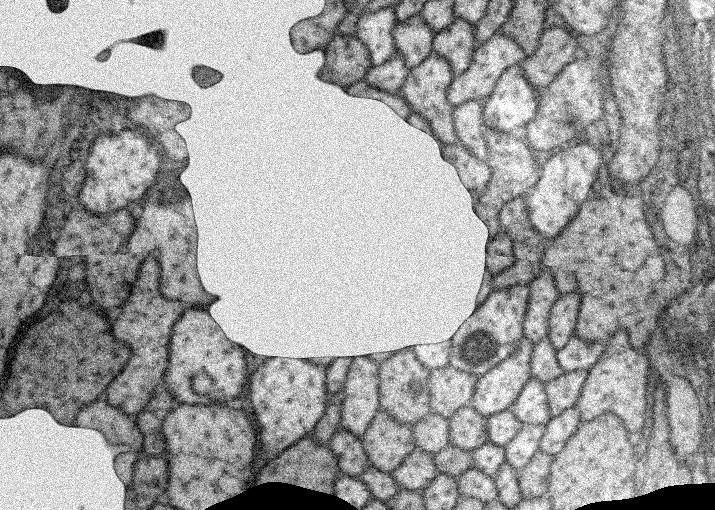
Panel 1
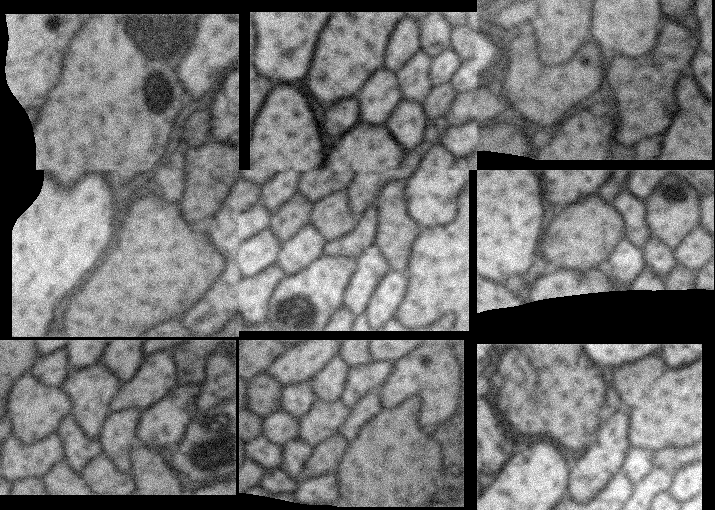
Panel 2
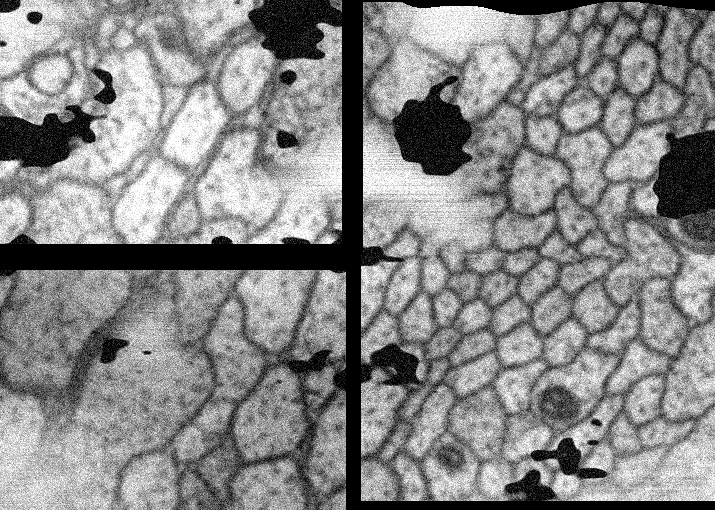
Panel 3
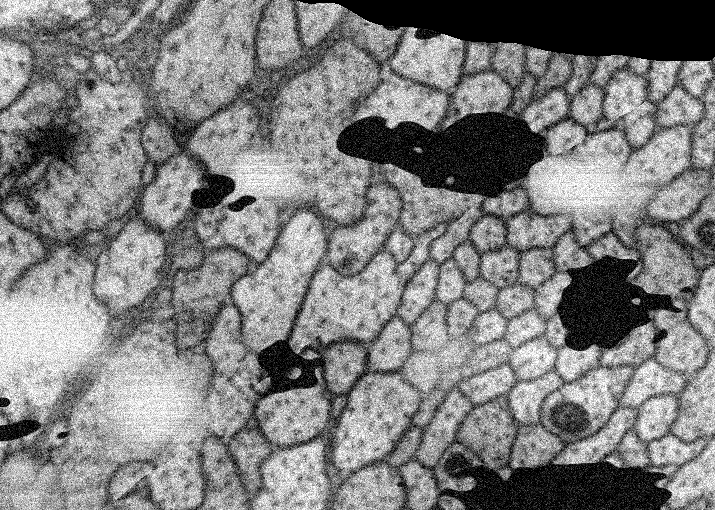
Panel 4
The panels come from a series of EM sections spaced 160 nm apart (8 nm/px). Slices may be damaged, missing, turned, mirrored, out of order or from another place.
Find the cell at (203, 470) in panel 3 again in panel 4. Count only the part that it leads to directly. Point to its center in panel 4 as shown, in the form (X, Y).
(248, 450)

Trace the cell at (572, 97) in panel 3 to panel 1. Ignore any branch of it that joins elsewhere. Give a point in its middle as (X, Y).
(413, 37)

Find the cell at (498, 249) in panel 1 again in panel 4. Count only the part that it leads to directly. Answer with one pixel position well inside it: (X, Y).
(640, 344)

